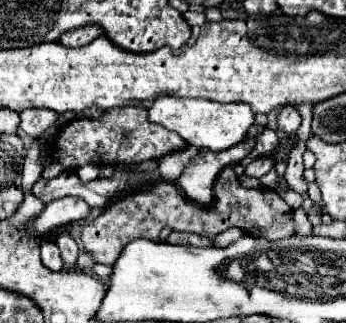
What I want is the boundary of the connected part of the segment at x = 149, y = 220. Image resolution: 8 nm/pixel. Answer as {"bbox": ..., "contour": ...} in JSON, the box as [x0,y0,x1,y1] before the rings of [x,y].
{"bbox":[82,166,295,264],"contour":[[[231,166],[223,168],[223,172],[217,176],[213,184],[213,190],[213,208],[205,208],[201,204],[193,204],[191,200],[187,200],[175,182],[159,182],[151,190],[121,196],[115,204],[111,204],[105,212],[101,212],[91,224],[83,228],[82,244],[97,264],[113,264],[125,244],[129,244],[135,238],[155,242],[163,226],[169,226],[177,232],[193,232],[207,238],[215,238],[217,234],[233,226],[243,228],[251,236],[263,236],[267,240],[281,240],[295,232],[291,206],[271,188],[243,188]]]}

